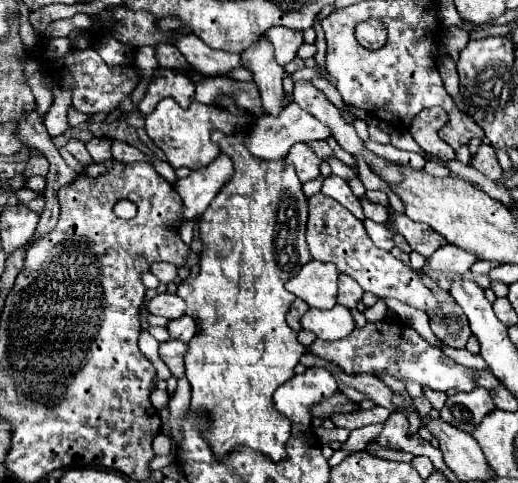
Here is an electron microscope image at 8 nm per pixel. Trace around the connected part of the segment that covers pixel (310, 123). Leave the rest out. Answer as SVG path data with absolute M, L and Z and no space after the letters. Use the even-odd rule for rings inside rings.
M291 102L283 110L283 116L279 116L279 120L275 120L275 116L257 116L257 120L253 120L251 128L245 134L245 146L247 150L261 158L261 160L283 160L291 146L297 142L307 142L307 140L325 140L331 136L331 130L325 124L319 124L319 120L315 120L313 116L309 116L309 112L303 112L295 102Z

